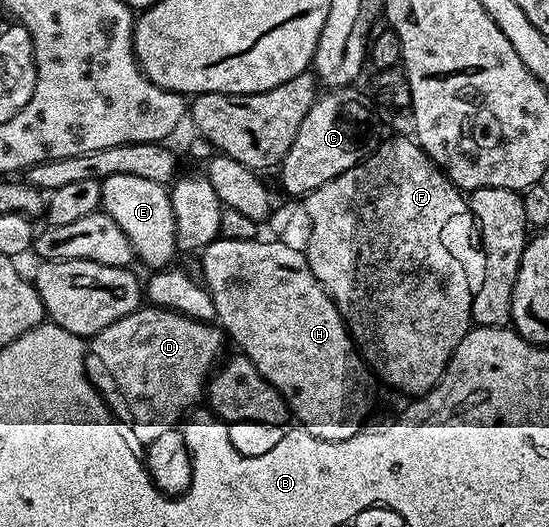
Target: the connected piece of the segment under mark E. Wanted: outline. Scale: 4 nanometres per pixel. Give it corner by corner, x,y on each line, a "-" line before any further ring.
107,176
100,179
100,209
119,224
127,236
134,255
149,268
165,268
170,265
173,254
178,253
175,236
175,212
171,208
169,190
155,180
143,180
139,176

